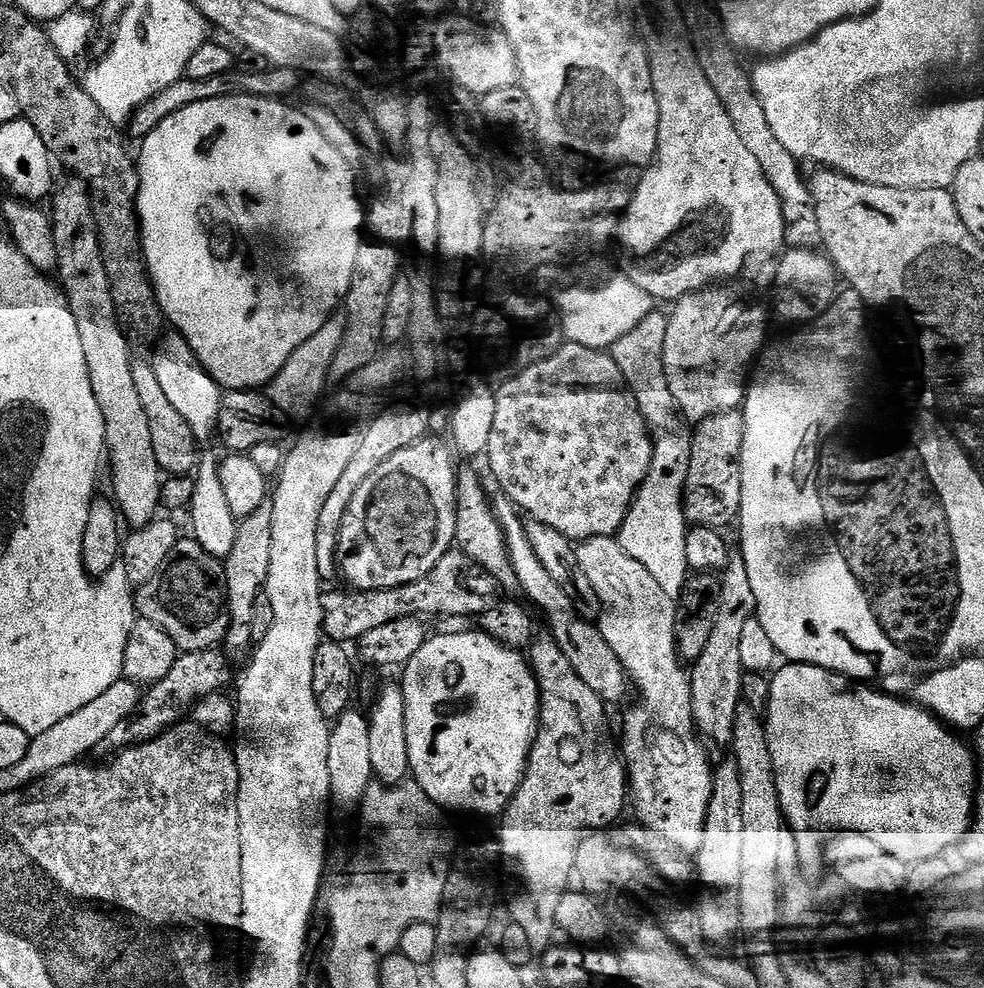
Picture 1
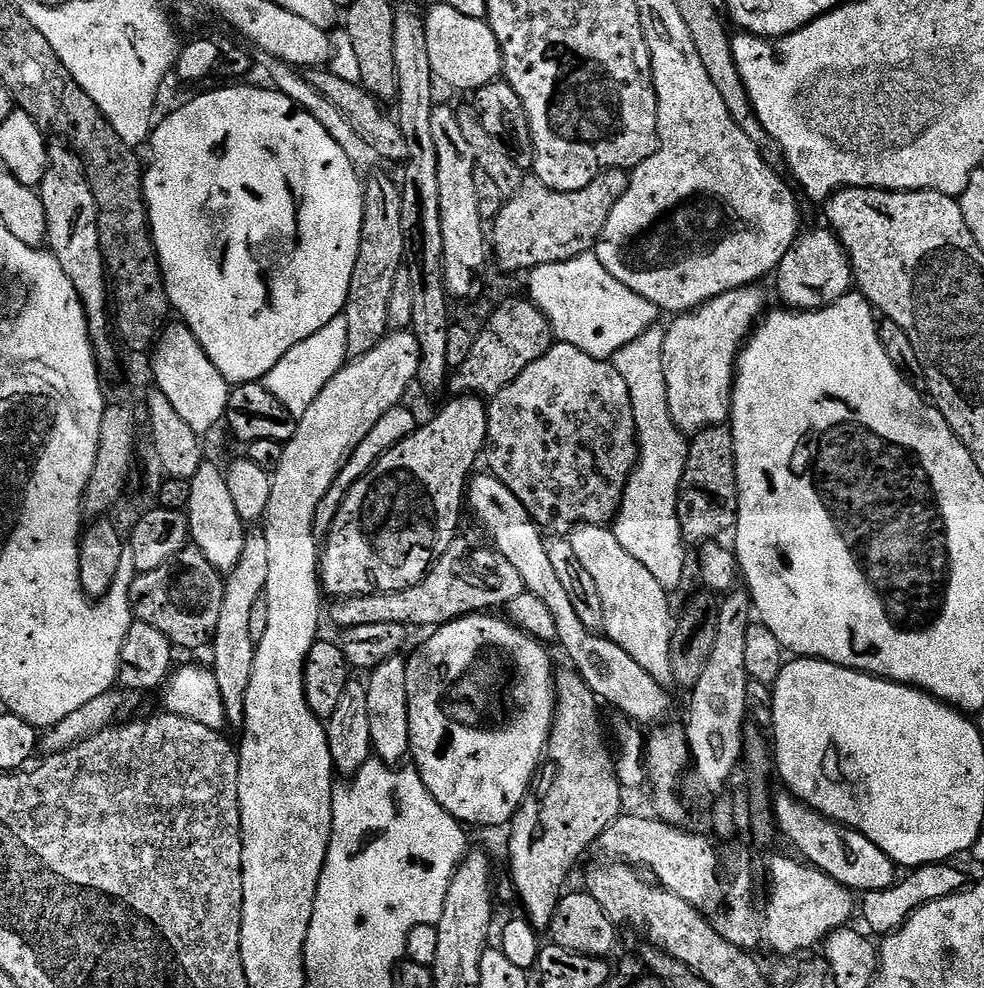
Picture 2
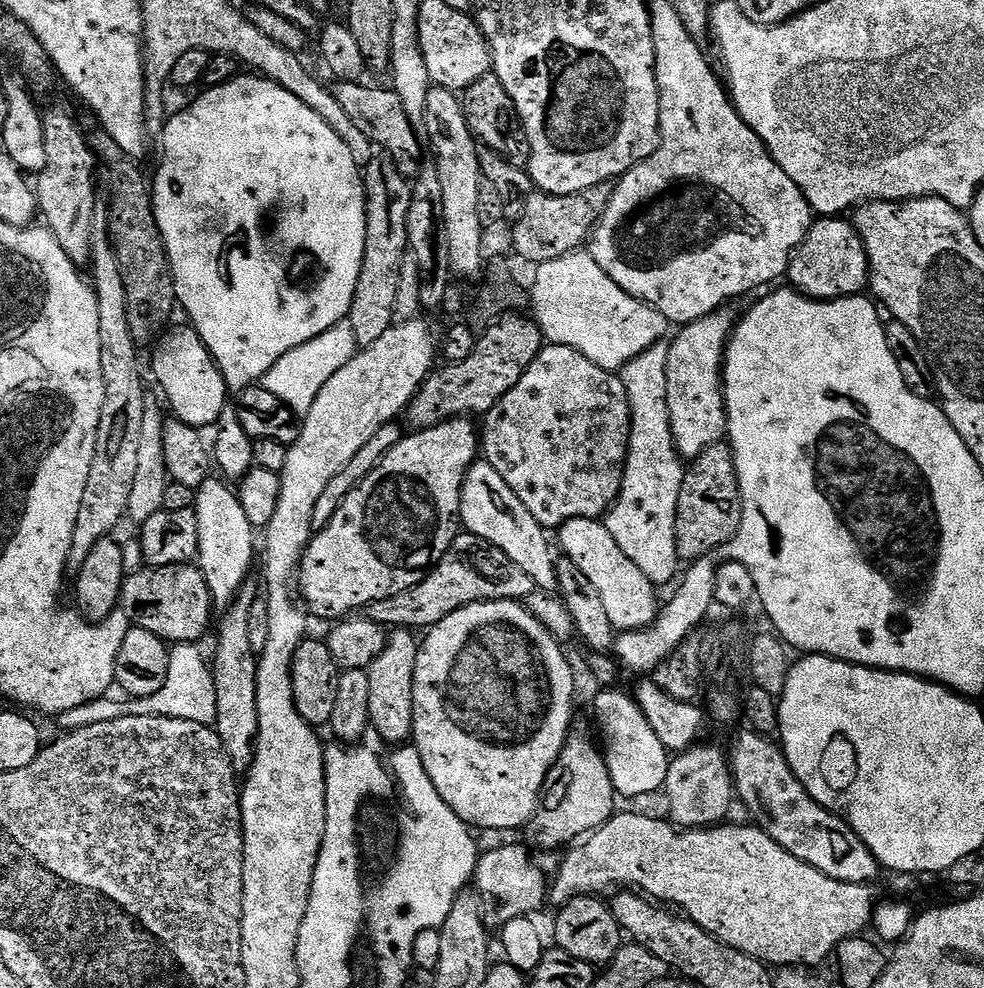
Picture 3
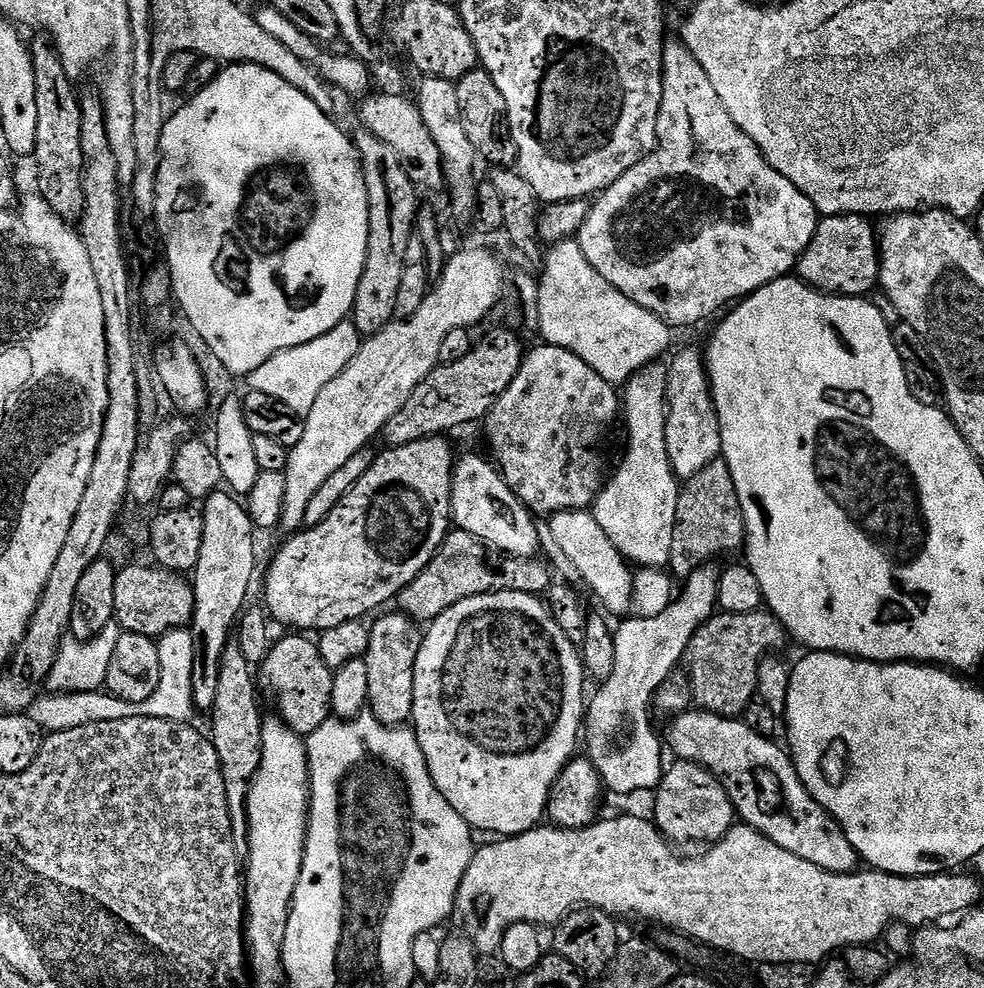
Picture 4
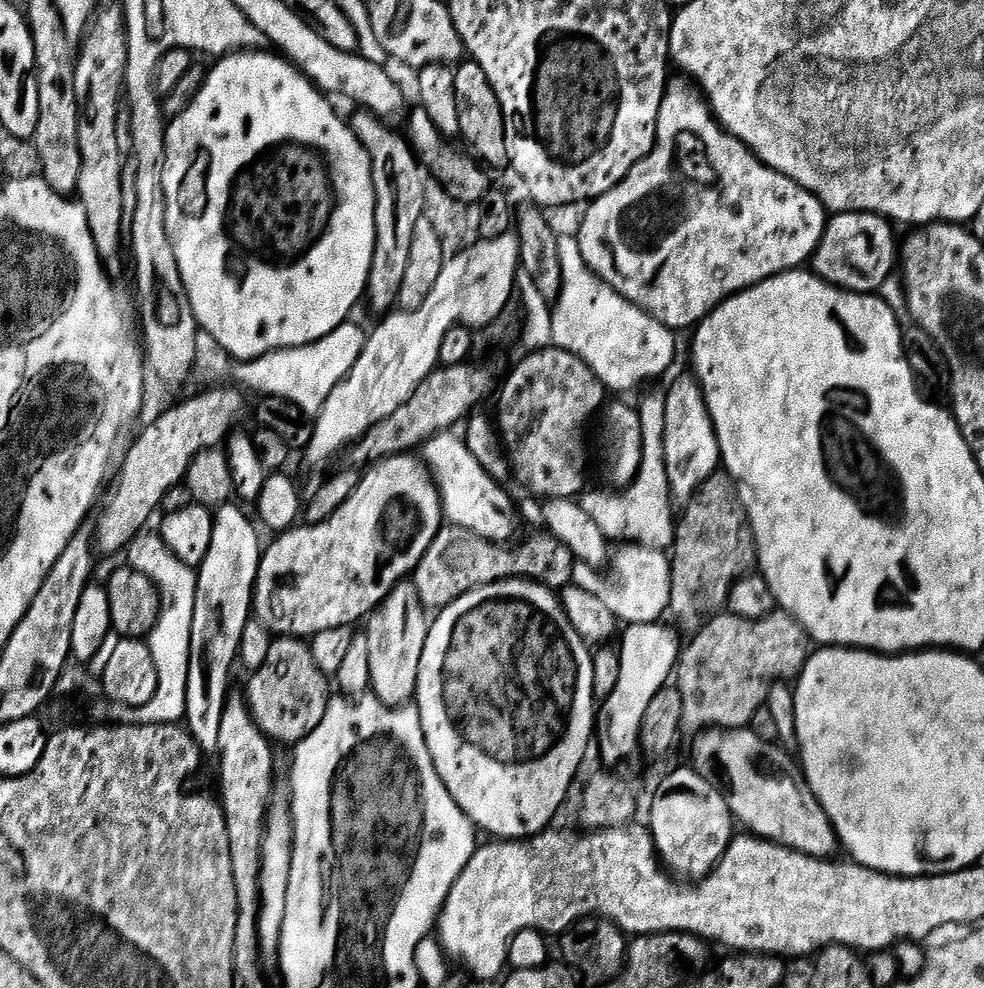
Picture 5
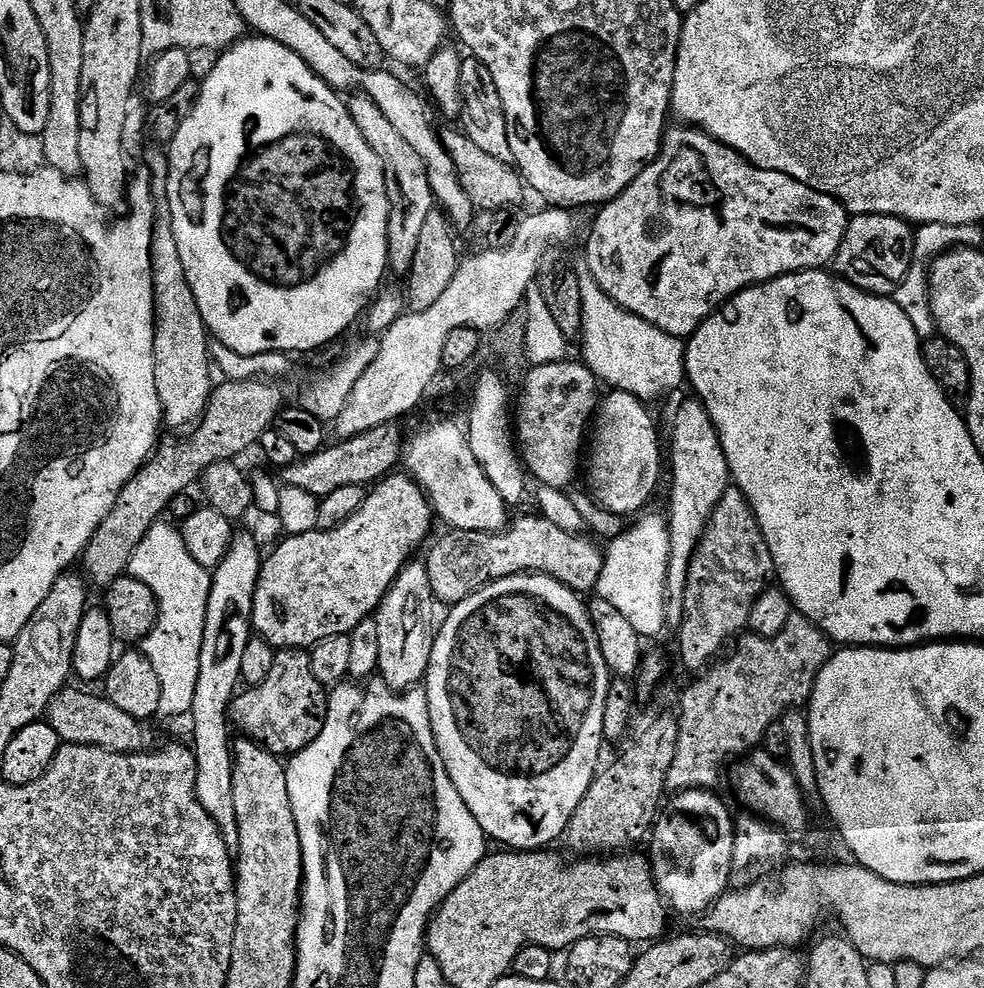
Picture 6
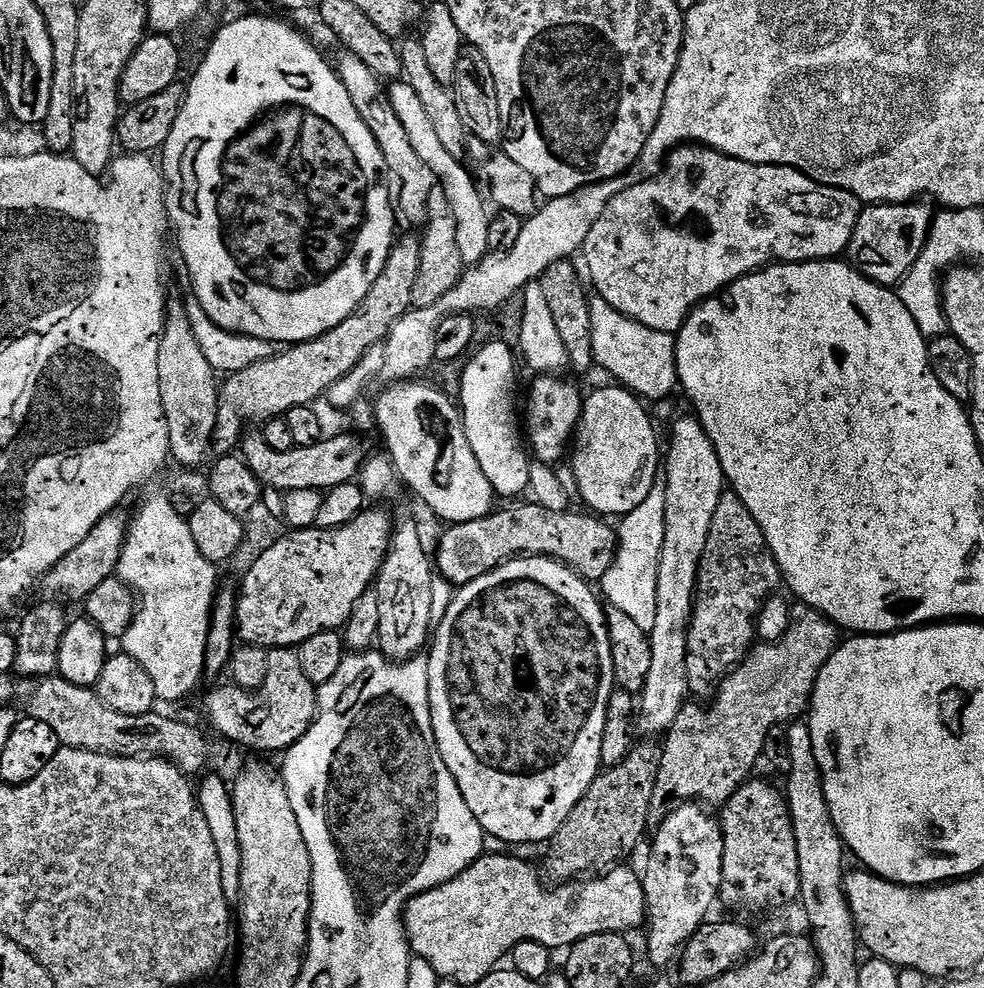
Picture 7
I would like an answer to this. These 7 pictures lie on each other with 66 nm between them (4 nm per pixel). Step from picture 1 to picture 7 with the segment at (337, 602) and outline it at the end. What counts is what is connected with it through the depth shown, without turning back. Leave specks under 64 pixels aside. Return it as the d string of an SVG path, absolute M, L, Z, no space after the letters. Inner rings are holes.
M535 502L527 503L451 525L436 552L434 548L435 571L449 584L463 586L490 574L509 560L522 556L548 556L552 560L561 560L567 568L573 568L583 580L603 581L606 570L610 570L616 557L617 529L613 525L611 528L607 519L587 511L559 512L546 510L546 506Z

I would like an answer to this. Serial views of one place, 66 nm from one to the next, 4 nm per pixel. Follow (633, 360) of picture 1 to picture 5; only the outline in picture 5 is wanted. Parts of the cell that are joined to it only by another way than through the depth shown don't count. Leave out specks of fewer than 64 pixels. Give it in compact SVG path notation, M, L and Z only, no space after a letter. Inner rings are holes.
M663 387L656 388L646 393L638 403L642 422L642 462L632 483L616 490L613 496L603 496L591 490L583 493L582 507L610 542L627 542L641 544L644 548L668 550L675 541L677 521L674 516L672 520L674 501L664 461L667 397Z

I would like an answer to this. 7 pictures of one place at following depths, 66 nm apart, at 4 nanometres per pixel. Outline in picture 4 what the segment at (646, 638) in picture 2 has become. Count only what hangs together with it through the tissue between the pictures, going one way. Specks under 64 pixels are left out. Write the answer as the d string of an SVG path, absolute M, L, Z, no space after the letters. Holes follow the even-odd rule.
M591 511L557 512L547 521L548 532L560 552L572 563L572 568L592 587L592 592L604 603L605 613L613 612L617 618L624 618L633 611L632 585L634 572L629 561L616 549L614 542L606 538L606 530L598 526Z

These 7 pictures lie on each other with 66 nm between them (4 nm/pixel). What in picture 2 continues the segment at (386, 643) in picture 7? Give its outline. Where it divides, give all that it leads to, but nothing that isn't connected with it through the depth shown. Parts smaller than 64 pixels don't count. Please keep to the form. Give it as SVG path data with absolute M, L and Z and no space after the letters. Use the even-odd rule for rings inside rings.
M403 655L391 656L367 673L366 703L370 718L370 742L375 759L389 766L400 766L410 756L410 706L406 694L406 670Z

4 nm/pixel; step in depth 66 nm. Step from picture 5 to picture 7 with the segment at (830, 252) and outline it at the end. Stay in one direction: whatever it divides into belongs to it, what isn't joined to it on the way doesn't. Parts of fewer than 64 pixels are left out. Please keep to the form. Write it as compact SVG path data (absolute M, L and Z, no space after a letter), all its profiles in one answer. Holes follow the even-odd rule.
M924 202L907 204L873 204L865 207L854 226L854 234L848 243L847 263L875 284L896 286L911 270L923 247L926 246L928 231L931 230L933 210Z

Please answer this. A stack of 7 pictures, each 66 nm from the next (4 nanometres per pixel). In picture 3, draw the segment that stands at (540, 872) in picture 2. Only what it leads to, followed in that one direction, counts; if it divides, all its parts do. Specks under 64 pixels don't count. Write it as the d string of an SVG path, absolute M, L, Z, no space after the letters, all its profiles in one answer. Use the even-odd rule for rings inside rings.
M569 735L548 771L540 803L526 825L529 842L536 848L563 849L587 837L617 811L617 796L601 749L584 736Z

